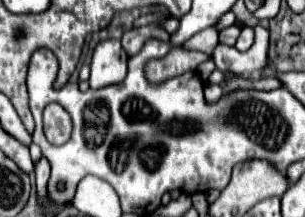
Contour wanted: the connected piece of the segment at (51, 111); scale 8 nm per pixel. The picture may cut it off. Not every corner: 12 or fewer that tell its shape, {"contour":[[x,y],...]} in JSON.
{"contour":[[62,105],[44,109],[44,133],[52,145],[70,139],[72,119]]}

